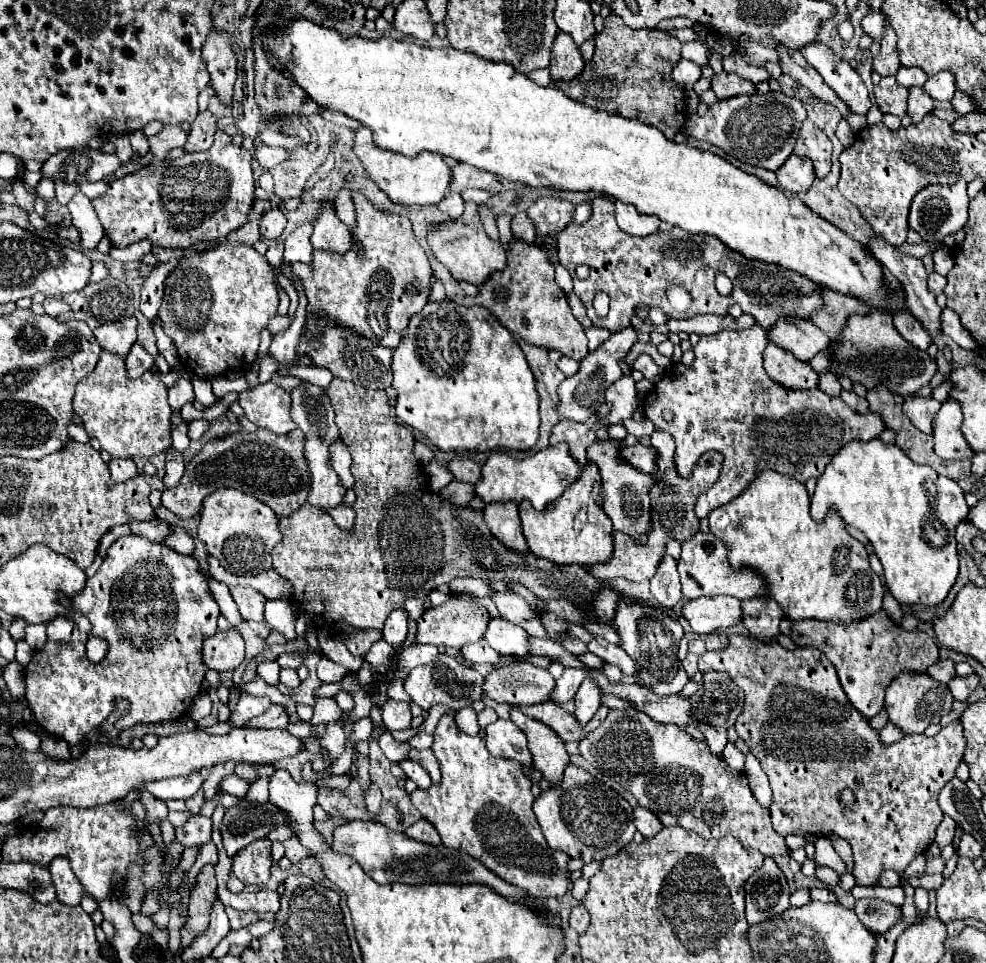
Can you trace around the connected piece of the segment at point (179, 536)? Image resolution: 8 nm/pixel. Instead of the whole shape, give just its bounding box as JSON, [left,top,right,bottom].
[161,525,193,555]

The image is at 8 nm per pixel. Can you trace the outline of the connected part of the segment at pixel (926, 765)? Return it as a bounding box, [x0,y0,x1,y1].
[697,635,965,885]

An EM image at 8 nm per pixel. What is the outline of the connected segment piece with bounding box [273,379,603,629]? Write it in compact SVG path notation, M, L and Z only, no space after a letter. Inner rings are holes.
M333 379L329 387L325 387L325 395L331 399L331 407L335 409L339 437L353 457L351 473L355 477L353 491L357 493L357 501L353 505L357 515L355 529L351 535L343 533L329 515L321 513L311 503L305 503L299 511L279 519L283 539L273 549L273 569L291 583L297 613L312 615L314 626L337 628L341 624L355 629L383 629L387 615L399 609L407 599L427 595L433 587L449 583L455 577L479 577L483 581L497 579L503 583L513 579L537 597L571 597L573 601L579 601L579 605L583 603L583 597L591 597L591 593L595 593L595 587L603 587L601 581L589 577L585 567L555 565L535 555L521 557L519 553L507 551L507 547L499 545L499 541L491 537L481 511L443 505L437 493L425 487L425 473L413 455L413 435L393 417L385 391L365 389L351 381Z

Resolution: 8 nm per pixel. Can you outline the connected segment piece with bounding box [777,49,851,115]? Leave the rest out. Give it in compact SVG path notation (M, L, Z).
M777 49L777 51L779 51L779 57L781 57L779 65L781 65L785 75L791 75L799 85L807 87L815 97L835 105L841 115L849 115L851 113L851 111L847 111L847 105L837 101L839 97L833 95L833 89L829 89L825 85L823 77L819 77L819 73L815 69L811 69L807 59L801 57L801 53L787 53L787 49Z

